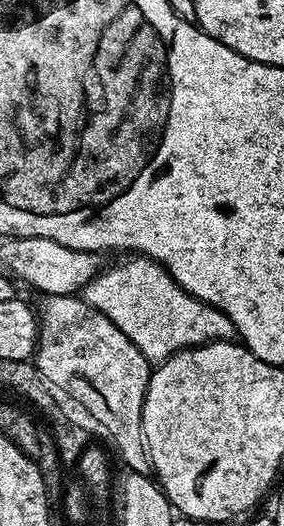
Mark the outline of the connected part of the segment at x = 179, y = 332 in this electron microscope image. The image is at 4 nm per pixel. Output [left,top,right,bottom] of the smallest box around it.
[81,256,236,366]

